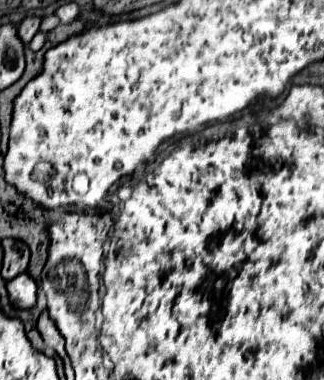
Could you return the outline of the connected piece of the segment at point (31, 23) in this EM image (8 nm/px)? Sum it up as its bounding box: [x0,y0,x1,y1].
[18,17,40,45]

